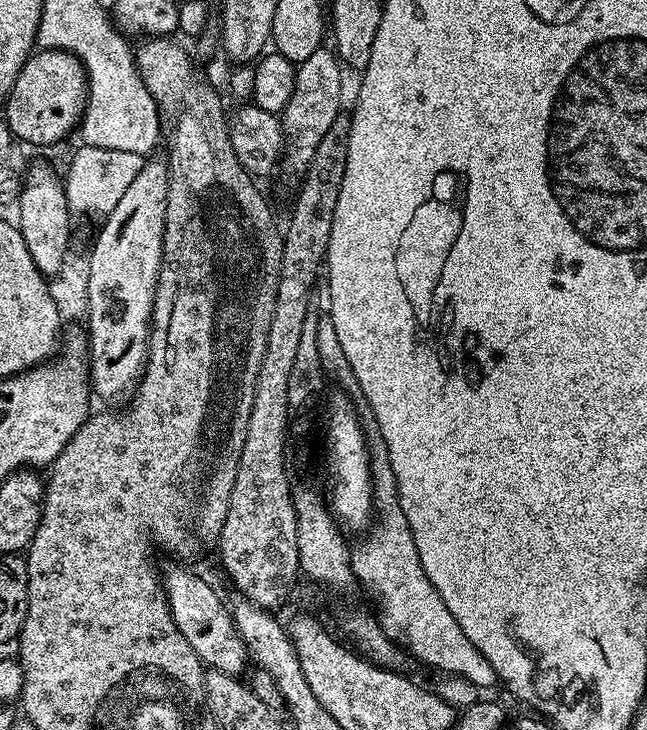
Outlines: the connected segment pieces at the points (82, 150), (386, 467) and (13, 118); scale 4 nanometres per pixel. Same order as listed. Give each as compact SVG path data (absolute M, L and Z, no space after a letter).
M83 144L78 148L72 156L67 174L64 174L64 193L67 195L68 210L74 216L88 214L98 218L108 215L142 170L145 157L136 152L96 148Z
M365 419L363 425L368 441L368 454L372 457L372 503L378 519L371 531L363 537L365 540L352 548L352 571L356 573L361 585L364 583L370 591L376 592L376 600L380 603L378 619L382 630L413 661L421 660L422 663L437 668L440 674L461 676L481 690L497 687L494 666L486 662L482 650L478 650L478 646L474 646L474 642L470 642L470 638L462 632L462 626L458 626L454 614L446 610L446 602L438 598L438 590L434 590L430 578L426 578L426 570L422 570L422 562L418 558L418 546L414 546L410 522L406 522L406 514L402 514L386 442L375 420Z
M42 48L33 51L22 70L18 70L18 78L14 78L14 86L2 104L2 120L18 139L29 146L56 144L77 131L87 95L88 82L79 56L70 50Z

